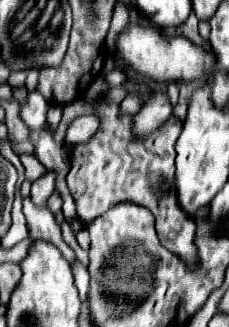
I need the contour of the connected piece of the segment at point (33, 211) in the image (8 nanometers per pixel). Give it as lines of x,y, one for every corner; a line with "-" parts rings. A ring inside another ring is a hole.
31,199
23,201
23,213
27,217
27,227
29,227
29,237
31,239
45,239
51,241
55,247
59,247
59,251
63,253
63,257
73,265
77,261
75,251
63,241
61,229
53,217
53,213
47,207
37,207
31,203

